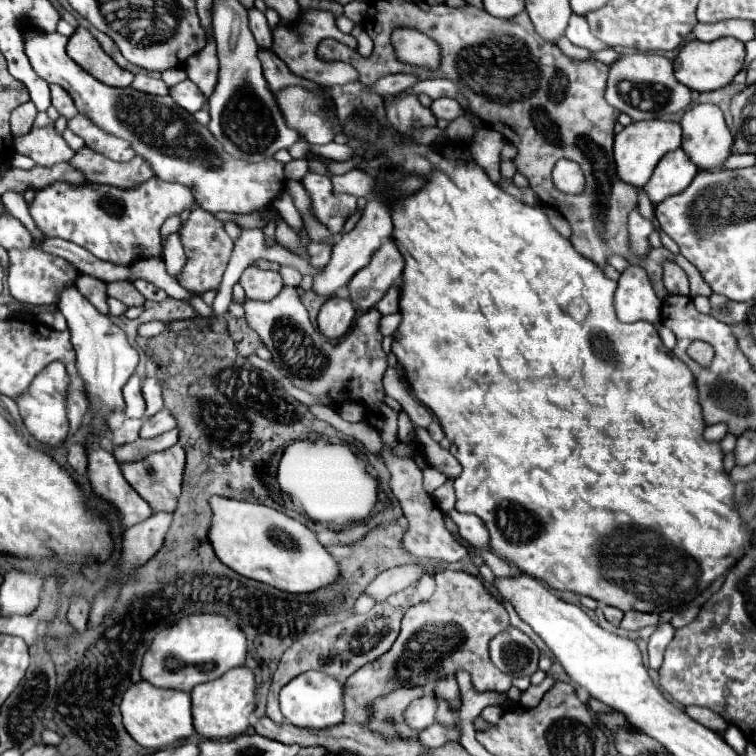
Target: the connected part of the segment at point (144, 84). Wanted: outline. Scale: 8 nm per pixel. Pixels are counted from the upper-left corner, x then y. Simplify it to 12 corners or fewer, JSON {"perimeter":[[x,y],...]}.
{"perimeter":[[137,74],[135,90],[167,96],[169,86],[163,80]]}

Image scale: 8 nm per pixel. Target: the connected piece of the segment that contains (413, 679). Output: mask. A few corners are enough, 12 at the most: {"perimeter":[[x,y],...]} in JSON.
{"perimeter":[[435,574],[391,650],[343,684],[345,718],[365,724],[397,688],[471,674],[507,692],[489,638],[509,626],[477,576]]}

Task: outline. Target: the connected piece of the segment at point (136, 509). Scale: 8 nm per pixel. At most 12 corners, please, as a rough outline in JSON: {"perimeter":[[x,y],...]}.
{"perimeter":[[89,450],[93,490],[133,526],[153,508],[123,478],[117,458]]}

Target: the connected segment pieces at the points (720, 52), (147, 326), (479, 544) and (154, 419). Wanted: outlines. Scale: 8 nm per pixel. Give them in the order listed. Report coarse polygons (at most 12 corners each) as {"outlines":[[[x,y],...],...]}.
{"outlines":[[[735,38],[691,40],[675,58],[689,90],[719,90],[743,68]],[[148,322],[139,326],[138,334],[153,337],[167,329],[167,322]],[[449,510],[461,536],[477,550],[493,552],[485,522]],[[163,408],[145,420],[141,436],[151,438],[177,426],[175,416]]]}

